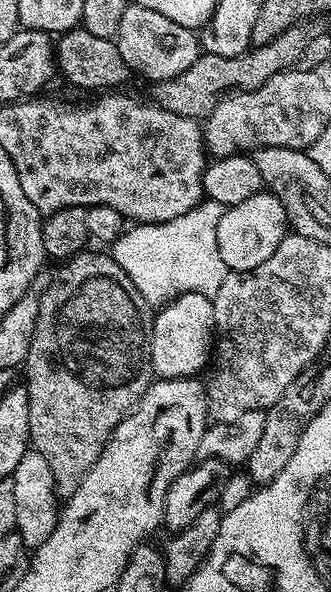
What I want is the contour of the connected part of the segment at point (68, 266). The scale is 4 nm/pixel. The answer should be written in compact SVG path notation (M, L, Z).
M86 250L77 256L72 256L70 260L64 261L58 267L61 269L58 270L57 277L50 282L49 289L45 293L43 291L40 293L37 303L39 314L33 327L31 350L27 350L27 358L23 365L23 373L25 372L23 385L30 398L29 443L32 451L43 454L43 458L47 458L47 466L51 466L51 474L55 478L56 493L61 498L67 498L71 494L75 494L75 490L79 490L79 482L83 482L87 470L91 470L91 466L95 466L95 462L99 462L99 454L103 454L103 450L107 446L111 434L119 426L119 422L123 422L123 418L137 407L137 403L141 401L143 394L155 379L151 362L151 346L149 345L153 338L154 309L147 302L147 298L143 298L143 294L139 294L139 290L135 290L135 282L131 282L131 278L127 278L123 266L119 266L119 262L115 262L108 251L97 251L101 252Z

